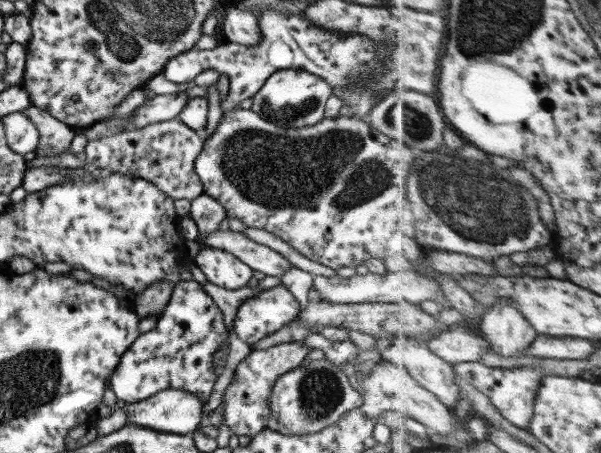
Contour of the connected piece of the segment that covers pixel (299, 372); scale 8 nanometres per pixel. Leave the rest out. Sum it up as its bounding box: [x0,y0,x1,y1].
[268,358,363,435]

